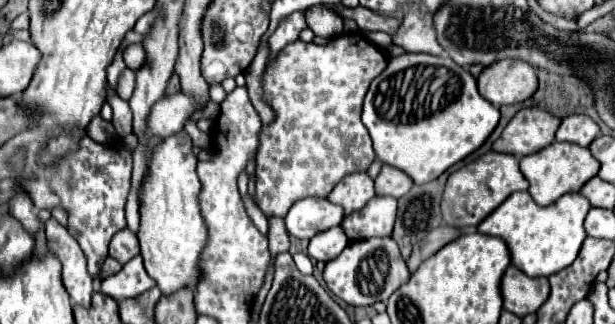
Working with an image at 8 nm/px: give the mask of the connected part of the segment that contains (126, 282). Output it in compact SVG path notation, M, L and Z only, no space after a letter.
M135 256L133 260L129 260L121 272L105 278L101 282L101 294L111 296L113 300L125 300L125 298L135 298L147 290L151 290L155 286L155 280L151 276L147 276L145 268L143 268L143 258Z

